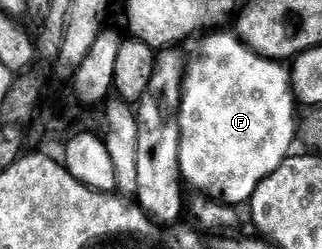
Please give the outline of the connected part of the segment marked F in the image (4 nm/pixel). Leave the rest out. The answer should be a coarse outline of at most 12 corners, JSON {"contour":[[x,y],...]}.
{"contour":[[215,31],[183,78],[179,169],[250,202],[295,145],[284,62]]}

